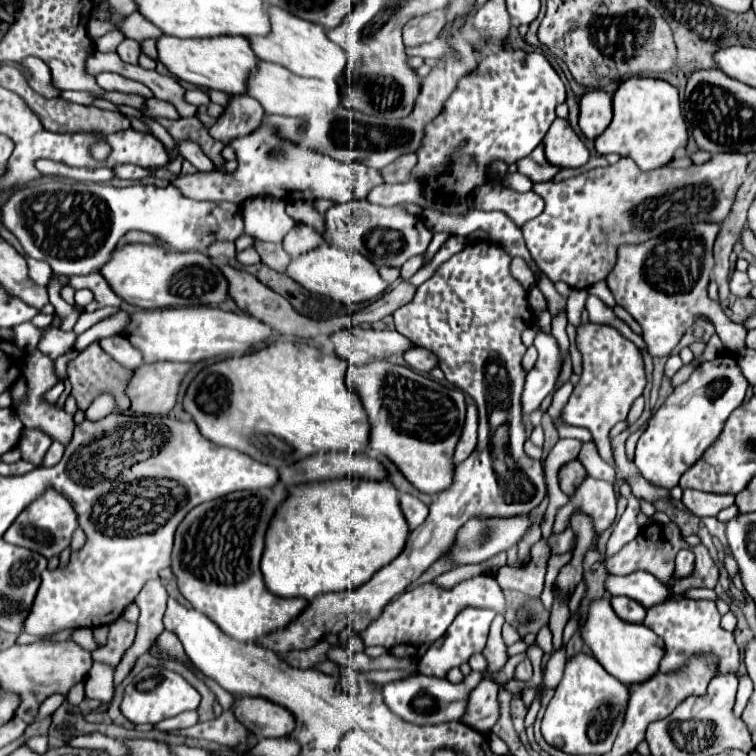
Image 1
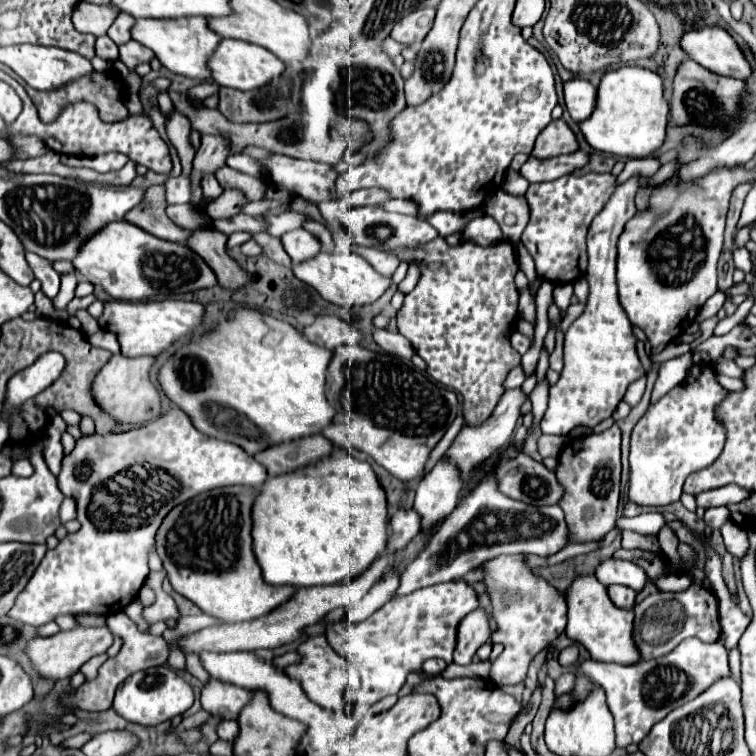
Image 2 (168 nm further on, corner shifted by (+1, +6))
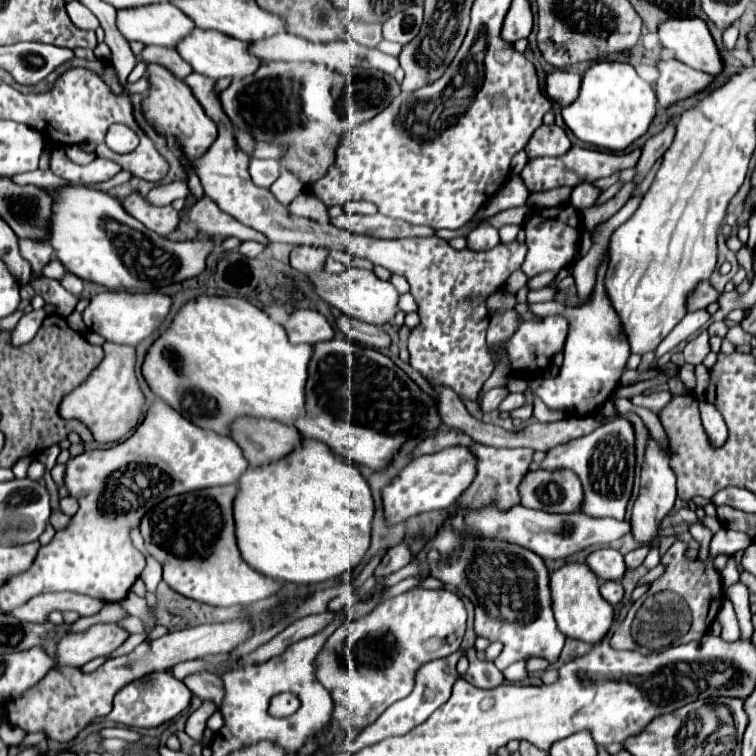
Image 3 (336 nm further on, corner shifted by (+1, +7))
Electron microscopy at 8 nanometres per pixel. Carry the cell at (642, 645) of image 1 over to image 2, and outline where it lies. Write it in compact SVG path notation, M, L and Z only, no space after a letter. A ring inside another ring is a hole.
M593 574L577 576L573 584L565 592L567 600L567 628L565 634L583 644L593 660L599 662L619 662L619 664L633 664L639 660L639 652L635 652L635 644L631 644L631 624L633 624L633 610L617 608L607 590Z

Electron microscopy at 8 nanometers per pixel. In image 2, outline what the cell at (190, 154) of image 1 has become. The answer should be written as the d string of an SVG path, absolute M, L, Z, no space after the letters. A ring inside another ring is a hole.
M205 176L205 178L203 178L203 196L205 196L207 200L215 200L217 194L221 194L221 192L223 192L223 188L221 188L219 182L215 180L215 176Z

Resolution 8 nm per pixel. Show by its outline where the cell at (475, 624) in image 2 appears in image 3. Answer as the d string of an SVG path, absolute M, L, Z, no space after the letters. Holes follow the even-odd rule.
M469 647L469 649L465 649L465 651L459 649L457 653L453 653L453 655L445 657L445 659L435 659L435 661L425 663L425 665L415 673L415 685L411 691L411 695L405 697L405 699L401 699L401 701L397 701L397 703L393 703L389 709L385 709L385 713L383 713L375 723L367 725L365 731L361 731L361 735L359 735L357 739L345 741L345 743L343 743L343 749L345 749L347 753L357 753L359 749L363 749L363 747L367 747L367 745L375 745L377 741L383 741L383 739L393 737L393 735L405 735L405 733L409 733L413 727L421 725L437 707L441 707L441 705L451 697L451 687L453 687L453 683L455 683L455 679L457 679L457 671L455 671L457 661L459 661L461 657L477 659L475 653L477 653L475 647Z

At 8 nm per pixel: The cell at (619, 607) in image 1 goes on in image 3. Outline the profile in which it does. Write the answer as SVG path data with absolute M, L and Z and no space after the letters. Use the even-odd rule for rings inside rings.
M605 581L605 583L601 585L601 595L603 595L611 605L617 605L617 603L623 599L625 591L623 591L623 585L621 585L619 581Z

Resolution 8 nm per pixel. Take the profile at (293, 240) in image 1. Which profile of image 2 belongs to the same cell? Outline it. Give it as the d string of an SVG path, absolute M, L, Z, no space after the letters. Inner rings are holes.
M305 228L291 230L291 232L283 234L281 240L283 240L285 252L291 256L293 264L301 264L305 260L311 260L321 250L321 242L313 234L309 234Z

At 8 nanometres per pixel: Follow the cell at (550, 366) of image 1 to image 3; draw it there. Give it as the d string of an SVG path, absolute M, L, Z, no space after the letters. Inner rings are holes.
M447 447L435 455L421 455L413 459L385 489L383 505L387 523L399 523L423 511L447 509L475 479L475 455L467 447Z

